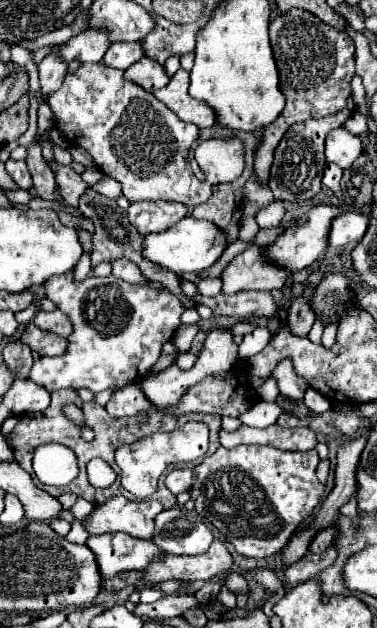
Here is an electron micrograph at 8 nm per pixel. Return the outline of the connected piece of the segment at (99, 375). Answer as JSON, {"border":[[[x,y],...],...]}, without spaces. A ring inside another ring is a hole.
{"border":[[[70,270],[66,276],[54,276],[54,280],[46,280],[44,294],[48,300],[56,304],[58,310],[62,310],[70,322],[72,322],[72,334],[68,336],[68,350],[64,356],[58,358],[38,358],[30,370],[30,380],[38,386],[44,386],[48,392],[60,390],[60,388],[88,388],[90,392],[98,394],[102,390],[118,390],[130,384],[136,384],[138,380],[150,376],[152,366],[158,362],[162,354],[162,346],[172,340],[176,330],[180,328],[180,316],[184,312],[178,298],[162,284],[148,280],[146,284],[126,284],[116,276],[106,278],[94,278],[88,276],[84,280],[74,278],[74,270]]]}

